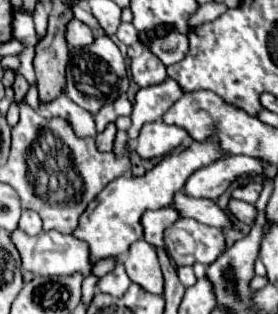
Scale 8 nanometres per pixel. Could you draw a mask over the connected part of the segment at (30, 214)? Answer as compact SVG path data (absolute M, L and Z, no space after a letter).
M23 211L21 221L19 221L19 229L25 231L27 235L41 233L41 219L39 219L39 215L35 215L35 211Z

